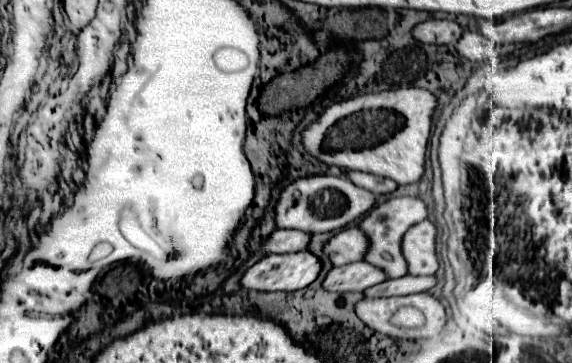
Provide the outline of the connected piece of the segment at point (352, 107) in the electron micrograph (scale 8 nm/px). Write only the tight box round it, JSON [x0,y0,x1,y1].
[300,86,436,186]

